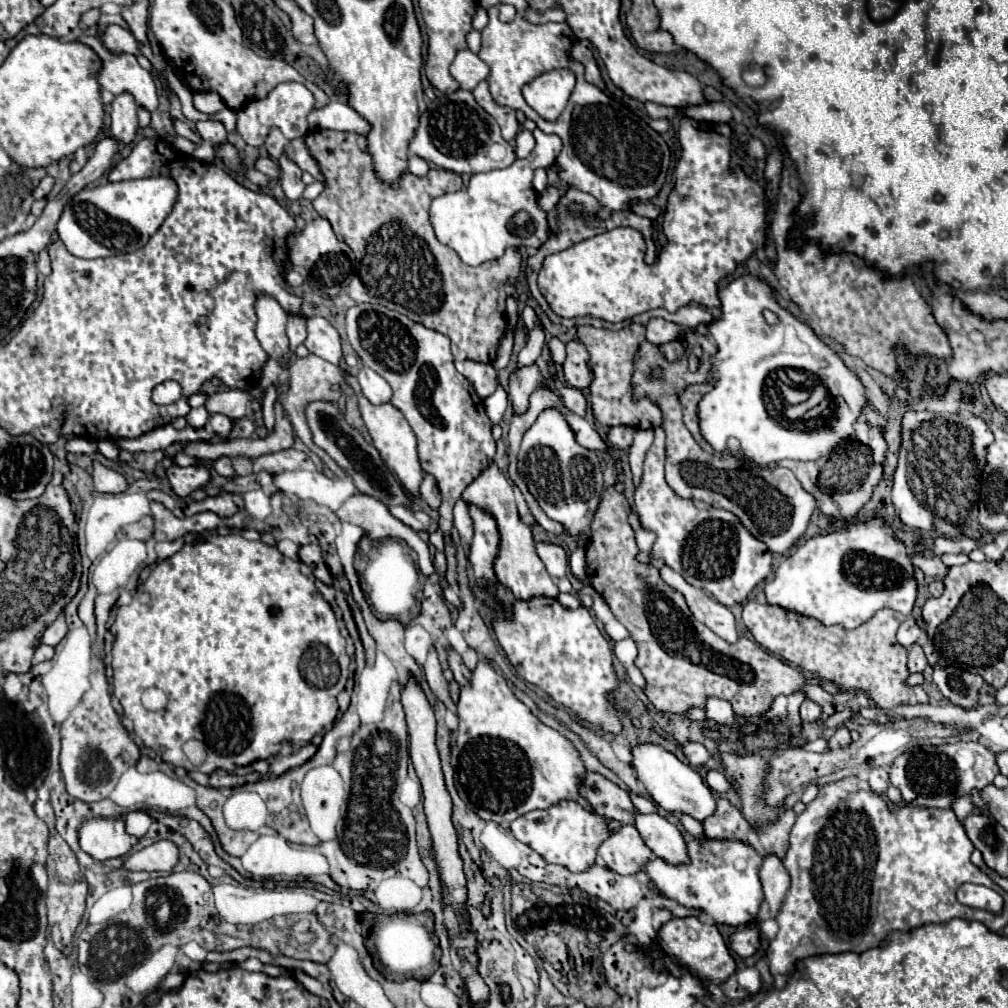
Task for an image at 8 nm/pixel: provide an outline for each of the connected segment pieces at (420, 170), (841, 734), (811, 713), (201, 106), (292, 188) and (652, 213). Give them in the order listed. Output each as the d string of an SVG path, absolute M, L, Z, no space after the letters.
M410 156L408 164L410 164L410 172L412 172L414 176L418 176L418 178L426 176L426 174L428 174L428 170L430 170L430 166L428 166L422 158L416 158L416 156Z
M844 726L844 728L840 728L840 730L836 730L836 734L830 738L830 744L840 746L840 748L850 746L850 742L852 742L852 738L850 738L850 732L848 732L848 728L846 728L846 726Z
M806 698L806 700L802 702L802 706L800 706L800 718L802 718L802 722L814 724L820 716L822 716L820 706L818 706L816 702L812 702L812 700L808 700L808 698Z
M196 92L194 94L194 108L212 116L224 108L224 102L216 92Z
M286 154L280 158L280 170L282 170L282 176L280 176L282 190L288 200L296 202L298 198L302 198L302 192L306 188L302 182L302 170L292 160L288 160Z
M638 202L638 204L632 206L632 210L634 210L636 214L640 214L640 216L650 218L650 220L656 220L658 214L662 212L658 206L654 206L654 204L650 204L650 202Z

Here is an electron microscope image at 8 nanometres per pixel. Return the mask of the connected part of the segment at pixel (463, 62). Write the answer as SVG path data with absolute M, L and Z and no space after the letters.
M462 50L456 54L452 66L450 66L450 74L454 76L454 80L460 84L462 90L472 92L478 82L486 80L490 70L488 66L478 58L478 54L470 52L470 50Z

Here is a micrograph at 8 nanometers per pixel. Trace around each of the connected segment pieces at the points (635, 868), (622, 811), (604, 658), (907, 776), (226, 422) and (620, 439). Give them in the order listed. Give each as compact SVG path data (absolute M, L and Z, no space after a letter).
M622 826L616 834L610 834L600 844L598 856L618 874L636 874L654 858L634 826Z
M588 772L580 786L580 794L588 798L594 812L606 818L614 818L622 824L634 824L634 816L638 814L636 806L630 800L630 794L600 774Z
M546 596L516 600L510 612L492 618L492 628L498 644L506 652L510 664L516 668L516 674L520 678L524 678L528 684L538 686L556 704L572 710L578 720L594 724L602 732L610 732L610 734L622 732L622 710L614 702L614 690L618 690L620 682L616 678L616 670L612 662L612 648L604 638L604 634L600 632L600 628L596 626L596 620L584 606L576 610L568 610L562 608L562 604L556 598L546 598Z
M956 742L944 746L920 746L910 752L904 752L888 770L890 784L902 792L902 798L908 806L922 808L952 808L952 800L972 790L982 790L998 774L996 756L978 742Z
M212 414L210 416L210 428L214 430L216 436L226 440L230 436L230 430L232 430L232 420L224 414Z
M612 426L608 428L604 440L610 448L618 448L618 450L630 450L632 440L634 440L634 432L630 426Z

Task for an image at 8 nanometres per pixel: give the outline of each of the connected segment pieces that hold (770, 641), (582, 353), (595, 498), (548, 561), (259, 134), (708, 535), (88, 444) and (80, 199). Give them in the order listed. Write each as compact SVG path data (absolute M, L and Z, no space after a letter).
M750 600L744 606L742 618L754 640L766 652L790 662L804 672L808 670L822 680L838 682L848 690L862 690L882 710L890 710L894 706L928 704L928 694L920 686L910 688L904 684L908 678L908 652L896 642L896 630L906 620L906 616L900 612L880 610L864 626L856 630L844 630L842 626L824 626L814 618L804 618L802 614L784 610L780 606L764 606L756 600Z
M574 340L574 342L566 344L566 362L564 362L562 370L564 370L564 380L568 386L572 386L576 390L584 390L590 386L592 372L590 372L588 360L590 360L590 356L582 342Z
M544 410L540 418L526 430L518 452L518 474L546 516L560 522L570 536L580 540L590 528L594 510L598 508L604 492L602 468L592 450L576 444L574 432L566 424L560 410Z
M538 542L536 550L552 578L564 578L568 574L568 556L566 556L564 548L560 548L556 544Z
M286 82L276 86L264 100L252 100L244 108L238 110L238 134L246 140L250 146L264 146L266 136L272 128L280 128L286 138L298 138L308 132L306 116L314 110L314 96L312 92L298 82Z
M654 430L656 438L644 460L644 476L636 488L636 514L640 526L656 534L650 554L664 560L688 584L704 590L724 606L742 604L750 592L770 576L772 552L764 542L752 538L734 514L716 508L696 508L692 500L676 498L664 482L664 430Z
M72 438L72 440L68 440L66 450L74 452L74 454L86 454L86 456L96 456L98 454L96 442L88 440L88 438Z
M154 176L154 178L142 178L142 180L124 180L124 182L108 182L104 186L96 188L84 188L78 192L64 208L60 220L58 220L58 236L66 244L66 248L78 256L78 258L106 258L106 256L118 256L126 252L136 252L142 248L150 236L162 226L166 216L172 212L178 198L178 186L174 178L170 176Z

